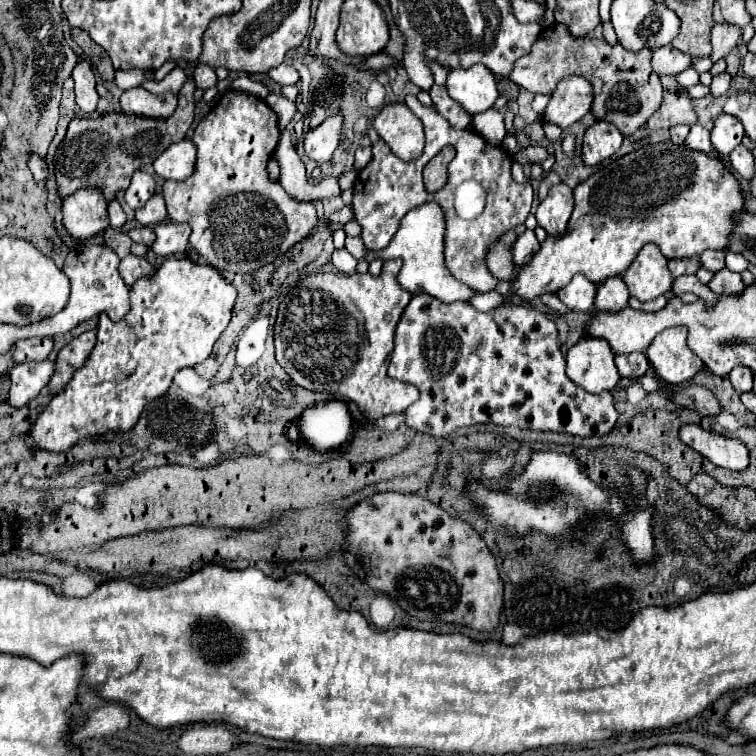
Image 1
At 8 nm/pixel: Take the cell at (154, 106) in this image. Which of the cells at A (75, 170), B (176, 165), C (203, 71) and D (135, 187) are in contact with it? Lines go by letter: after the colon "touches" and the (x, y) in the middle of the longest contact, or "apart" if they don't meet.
A: touches (151, 117)
B: apart
C: apart
D: apart

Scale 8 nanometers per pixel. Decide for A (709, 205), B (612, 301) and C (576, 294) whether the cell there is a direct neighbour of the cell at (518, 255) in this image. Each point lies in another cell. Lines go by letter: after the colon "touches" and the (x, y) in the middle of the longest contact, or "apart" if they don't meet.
A: touches (530, 258)
B: apart
C: apart

